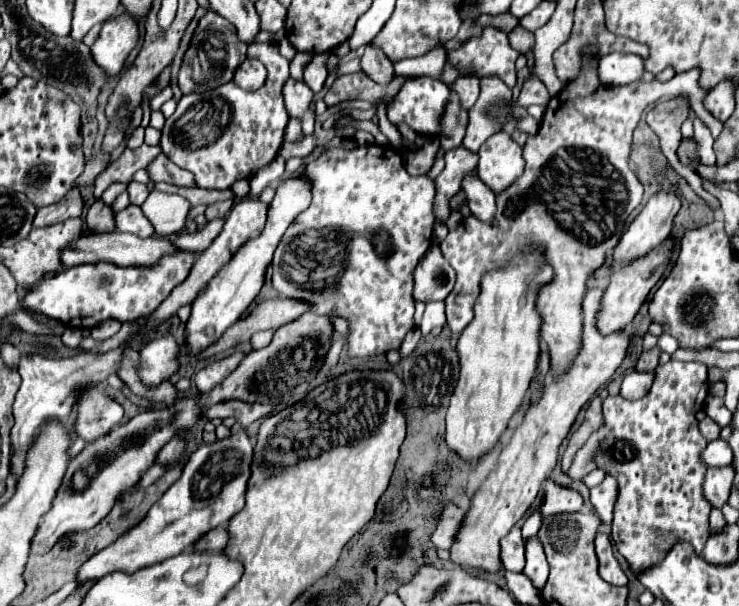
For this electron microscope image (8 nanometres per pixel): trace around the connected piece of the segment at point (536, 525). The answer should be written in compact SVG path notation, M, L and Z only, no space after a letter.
M536 510L536 512L532 512L532 514L526 518L526 522L524 522L524 526L522 526L522 536L524 536L524 540L530 538L530 536L534 536L534 534L540 530L540 524L542 524L542 514Z

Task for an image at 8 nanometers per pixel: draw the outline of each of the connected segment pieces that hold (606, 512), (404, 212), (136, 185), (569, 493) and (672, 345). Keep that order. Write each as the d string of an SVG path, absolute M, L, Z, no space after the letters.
M606 476L602 484L590 490L590 502L596 508L596 514L601 520L599 532L610 534L616 500L618 500L618 482L614 482L614 476Z
M366 144L366 146L356 146L354 150L346 148L332 148L326 150L318 160L310 162L304 166L302 176L310 182L312 186L312 204L306 208L302 214L296 216L296 220L290 224L286 234L282 236L274 260L272 260L272 286L276 292L284 298L294 298L302 302L310 302L310 310L318 314L318 298L328 300L328 312L334 316L342 316L348 320L348 356L350 358L374 358L378 354L386 354L390 350L398 350L404 336L414 328L414 266L420 262L422 254L432 246L432 224L434 224L434 196L436 196L436 186L430 178L426 176L410 176L404 168L402 156L392 148L392 146L378 146L378 144Z
M128 182L128 194L130 194L130 202L132 204L138 204L138 206L142 206L142 202L148 198L148 194L150 194L150 190L148 190L148 186L146 184L140 184L140 182Z
M552 478L544 482L544 504L540 508L544 516L562 514L562 512L578 512L580 508L582 508L582 496L576 490L562 486L554 482Z
M662 334L662 336L658 338L658 348L660 348L662 352L674 354L674 352L678 350L678 342L674 342L674 338L672 338L670 334Z

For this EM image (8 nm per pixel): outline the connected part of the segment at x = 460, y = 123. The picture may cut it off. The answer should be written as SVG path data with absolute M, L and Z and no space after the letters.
M456 94L450 96L450 102L446 106L446 114L442 120L442 134L440 134L440 146L444 150L452 150L462 144L464 132L468 124L468 112L460 106L460 100Z

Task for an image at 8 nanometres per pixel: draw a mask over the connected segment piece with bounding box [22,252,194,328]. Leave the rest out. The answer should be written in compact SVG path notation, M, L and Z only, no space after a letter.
M194 252L164 256L160 264L152 268L122 268L108 262L80 264L60 270L54 278L46 278L38 286L32 286L22 306L76 328L94 328L98 322L108 318L116 318L120 322L142 318L142 314L152 314L170 290L188 276L192 266L190 256L194 256Z

